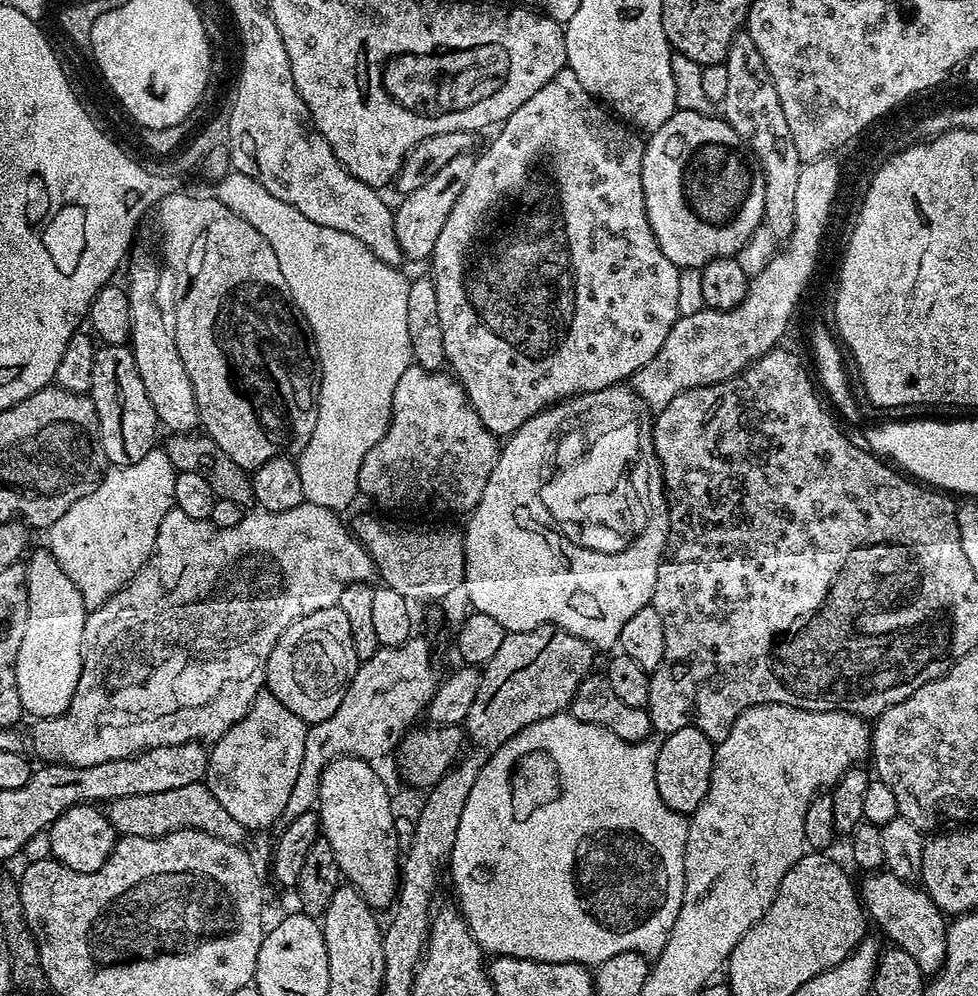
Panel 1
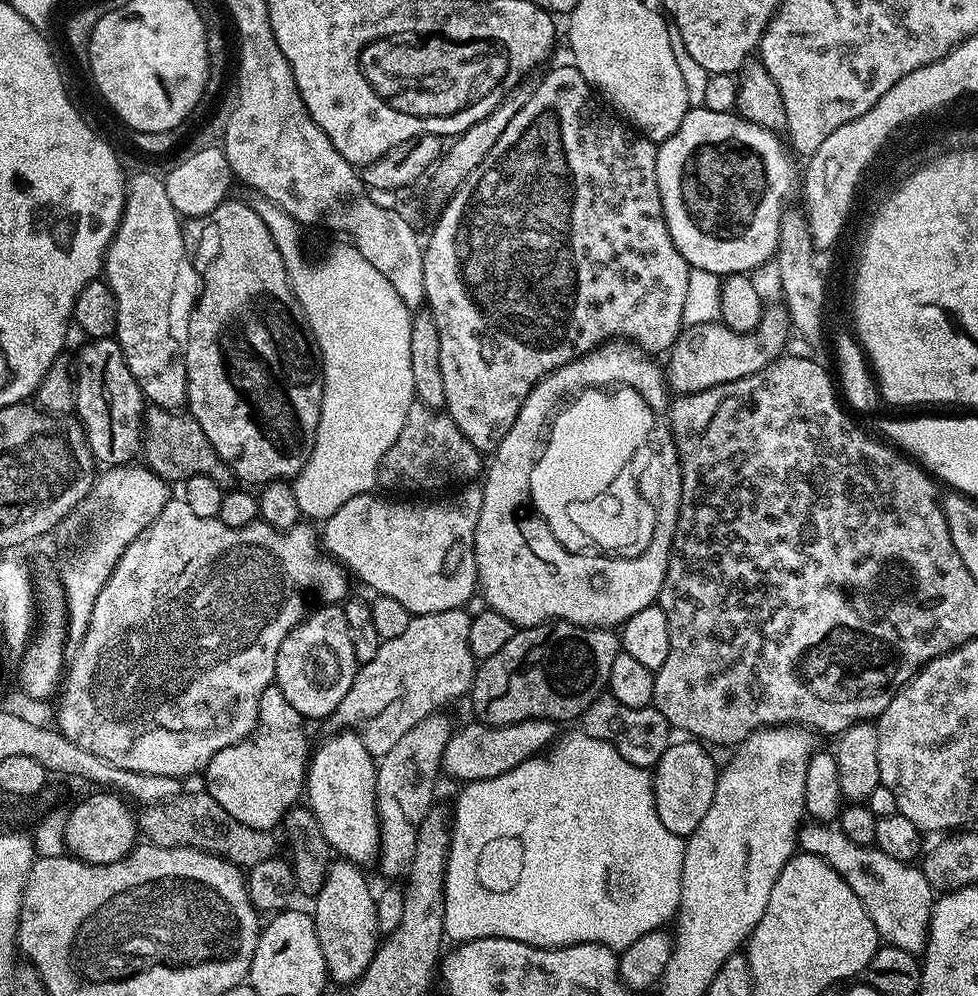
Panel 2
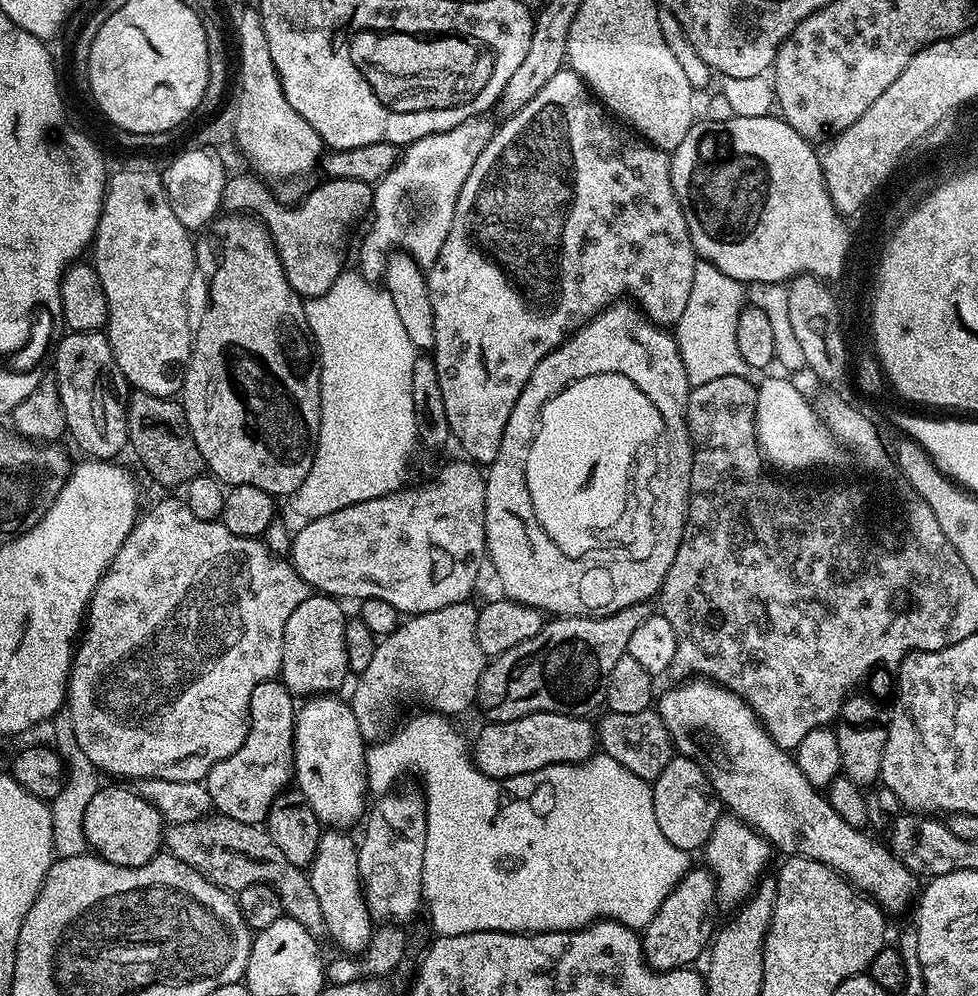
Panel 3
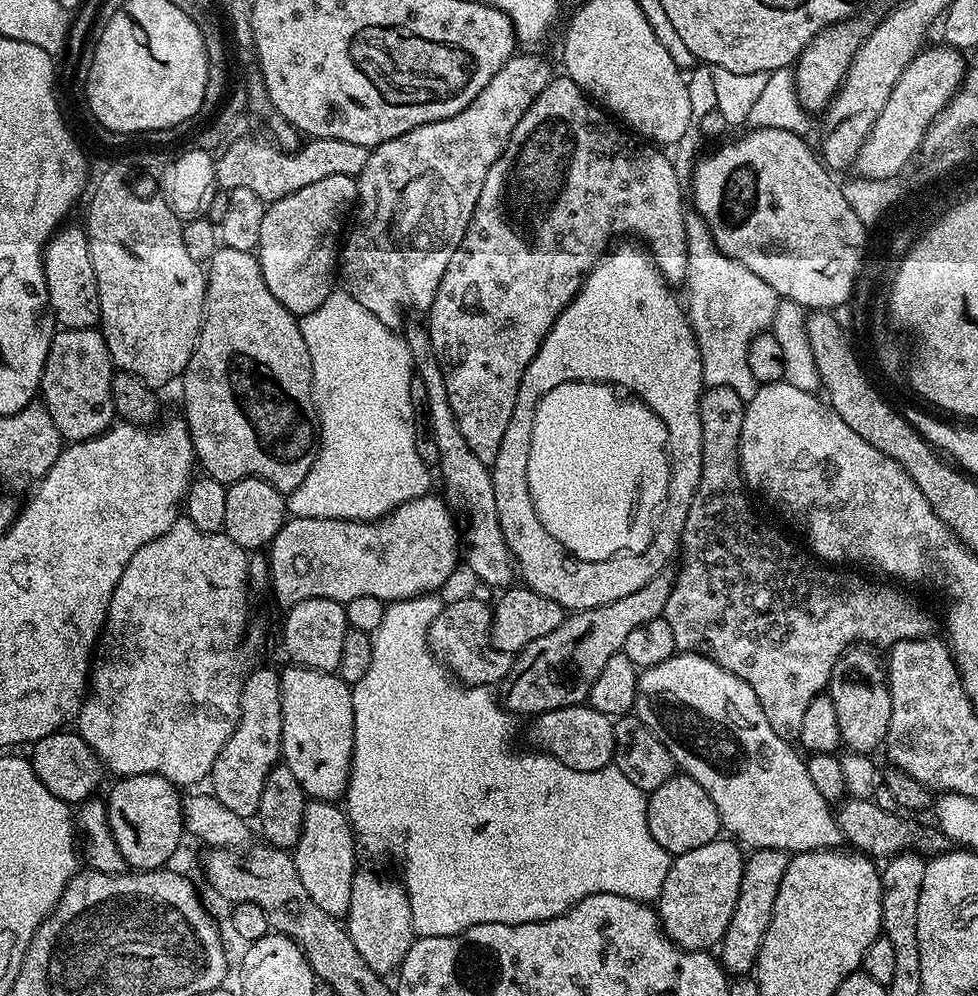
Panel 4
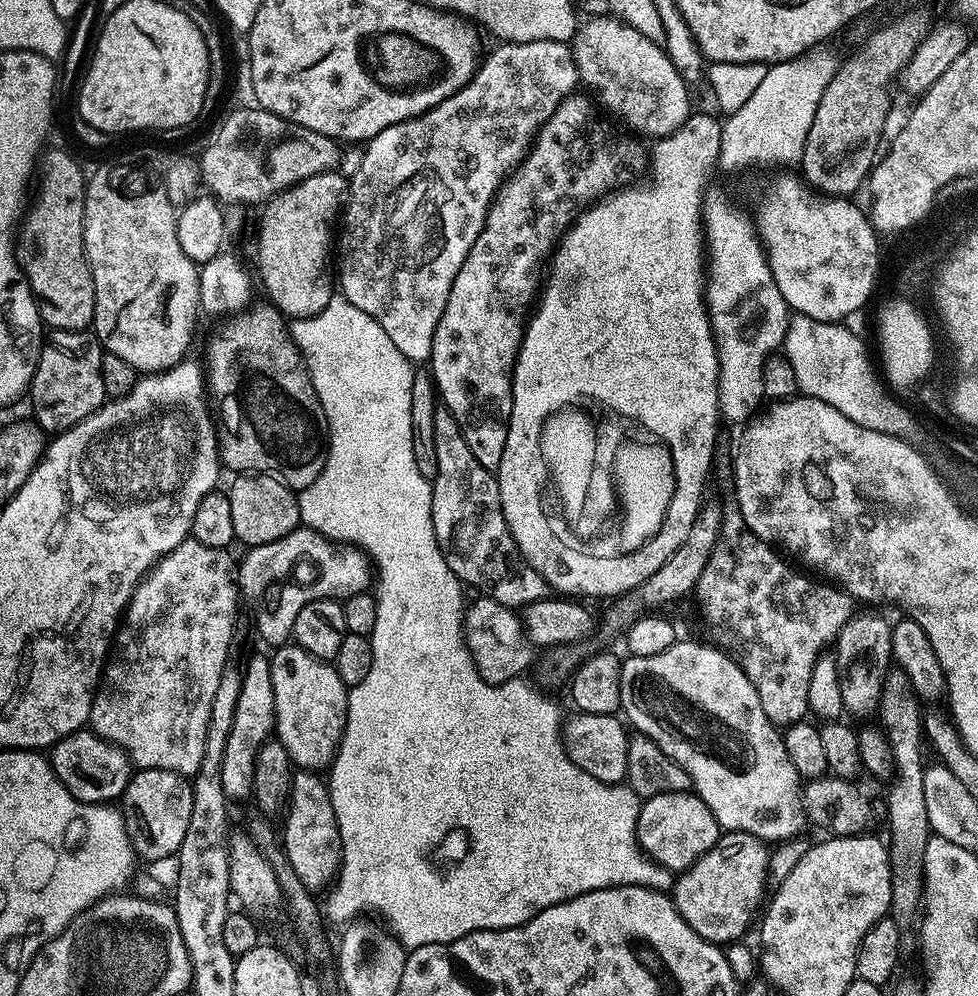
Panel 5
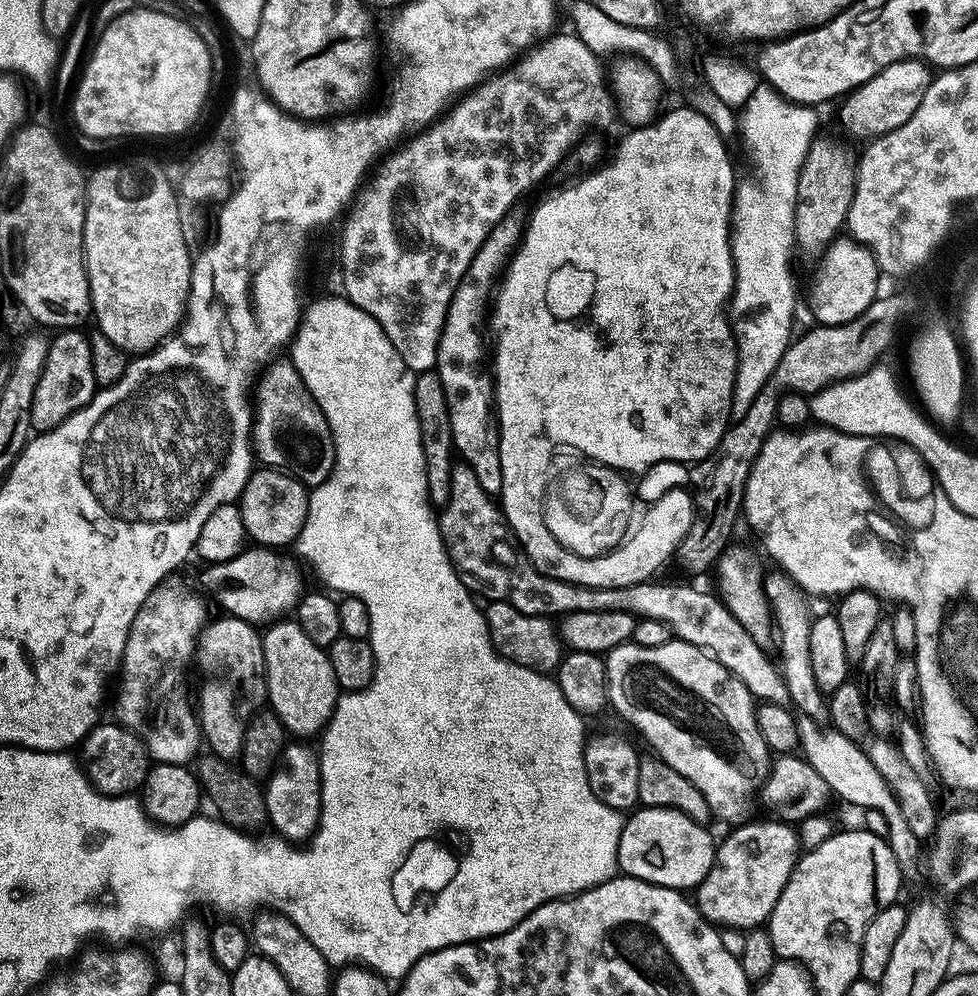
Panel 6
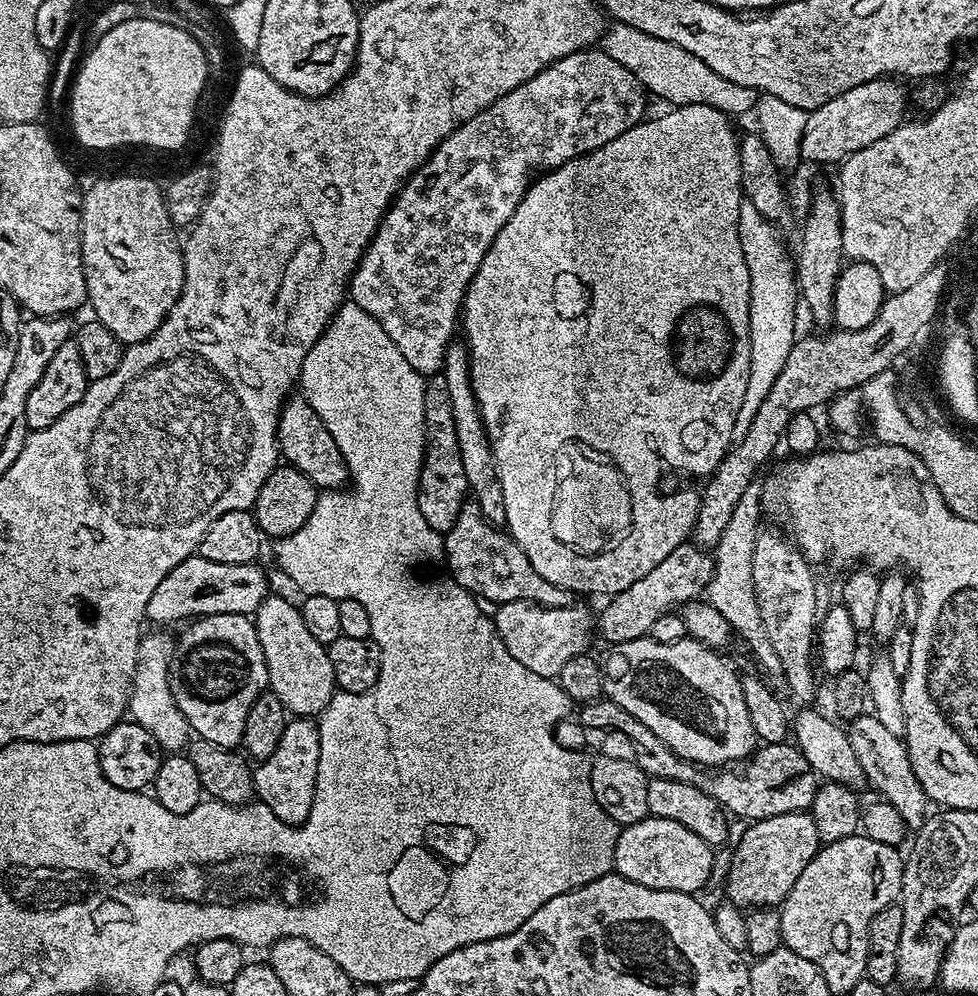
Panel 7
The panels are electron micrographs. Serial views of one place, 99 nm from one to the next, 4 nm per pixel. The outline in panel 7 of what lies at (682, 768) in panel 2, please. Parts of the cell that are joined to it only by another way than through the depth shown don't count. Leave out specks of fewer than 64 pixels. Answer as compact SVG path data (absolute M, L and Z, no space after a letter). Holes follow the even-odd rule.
M647 816L645 820L619 829L614 850L614 872L647 888L696 894L712 876L712 852L713 845L702 842L702 838L698 838L694 830L686 830L682 822Z

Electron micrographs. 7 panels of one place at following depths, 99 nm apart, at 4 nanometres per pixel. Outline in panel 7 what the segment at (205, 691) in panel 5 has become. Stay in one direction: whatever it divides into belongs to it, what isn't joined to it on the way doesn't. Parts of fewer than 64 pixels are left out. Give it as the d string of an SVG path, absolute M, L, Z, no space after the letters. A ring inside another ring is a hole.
M152 630L140 641L136 669L132 679L132 692L128 696L127 715L135 724L142 726L142 730L150 730L154 742L160 744L161 749L168 754L176 754L187 749L190 741L190 729L182 710L174 702L174 698L166 694L168 687L168 660L166 648L164 652L163 631Z

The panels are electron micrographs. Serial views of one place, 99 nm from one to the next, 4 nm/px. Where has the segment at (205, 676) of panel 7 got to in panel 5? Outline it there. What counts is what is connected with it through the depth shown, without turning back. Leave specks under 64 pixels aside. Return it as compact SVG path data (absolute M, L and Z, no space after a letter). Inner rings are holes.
M252 656L243 665L242 692L234 710L234 724L230 726L230 738L226 738L226 750L222 758L222 790L229 801L249 799L254 782L254 762L258 750L270 739L276 727L274 710L274 682L270 678L270 660L265 656Z

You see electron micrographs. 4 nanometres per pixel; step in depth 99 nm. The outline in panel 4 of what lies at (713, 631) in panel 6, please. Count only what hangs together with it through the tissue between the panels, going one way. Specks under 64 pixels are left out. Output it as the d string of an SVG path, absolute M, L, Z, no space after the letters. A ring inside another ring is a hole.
M412 324L406 331L408 349L415 375L422 378L422 386L426 386L428 399L428 417L432 427L432 437L438 446L440 462L438 471L444 479L442 495L449 505L462 517L468 525L463 525L462 540L466 545L466 564L468 568L484 584L495 590L503 590L513 583L512 575L518 572L508 537L502 534L502 526L498 518L498 502L496 501L496 482L489 465L484 464L474 455L474 450L466 446L466 438L462 438L462 430L458 430L458 422L454 418L454 410L450 410L450 398L446 394L446 378L442 378L442 366L436 357L434 346L430 342L427 327Z

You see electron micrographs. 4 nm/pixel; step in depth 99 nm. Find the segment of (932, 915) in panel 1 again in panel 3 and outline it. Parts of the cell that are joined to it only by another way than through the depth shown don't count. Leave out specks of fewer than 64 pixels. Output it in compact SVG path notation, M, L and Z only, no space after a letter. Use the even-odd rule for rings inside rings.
M688 678L676 682L661 696L659 693L658 711L660 721L666 726L668 737L672 740L673 749L681 756L691 756L696 760L712 784L715 799L731 815L756 829L773 849L781 848L784 854L795 853L822 862L840 873L853 888L871 897L885 913L904 912L908 907L909 911L913 907L918 896L917 876L893 854L887 843L879 844L871 840L867 831L852 828L838 818L827 799L809 782L806 774L802 774L795 759L772 741L755 710L742 697L712 680Z

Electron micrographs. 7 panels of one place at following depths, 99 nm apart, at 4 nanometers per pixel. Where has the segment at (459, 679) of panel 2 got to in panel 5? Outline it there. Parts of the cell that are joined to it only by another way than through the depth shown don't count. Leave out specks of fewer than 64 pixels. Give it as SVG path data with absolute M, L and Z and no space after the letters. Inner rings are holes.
M480 596L467 605L464 613L464 640L468 644L476 669L486 682L501 684L525 675L532 664L534 645L524 633L524 621L513 609L502 602L494 602L488 596Z

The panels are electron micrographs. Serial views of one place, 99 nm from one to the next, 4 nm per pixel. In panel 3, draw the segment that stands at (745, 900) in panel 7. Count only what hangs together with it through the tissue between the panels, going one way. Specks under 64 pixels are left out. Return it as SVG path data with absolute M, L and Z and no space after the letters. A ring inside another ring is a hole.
M699 866L689 870L674 886L674 890L662 902L658 914L642 930L640 945L644 951L644 961L658 972L665 972L674 968L687 968L695 965L695 960L701 959L706 948L706 936L704 940L704 923L708 920L708 907L712 904L712 898L716 896L716 883L711 877L707 867Z

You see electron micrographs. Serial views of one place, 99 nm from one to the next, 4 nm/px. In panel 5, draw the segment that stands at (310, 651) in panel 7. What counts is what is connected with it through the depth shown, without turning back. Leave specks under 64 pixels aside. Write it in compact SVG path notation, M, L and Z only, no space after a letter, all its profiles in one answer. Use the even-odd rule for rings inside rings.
M295 642L277 647L273 652L276 653L270 656L270 678L274 682L275 739L286 746L286 754L297 769L327 769L344 733L350 689L338 678L329 661L319 660Z

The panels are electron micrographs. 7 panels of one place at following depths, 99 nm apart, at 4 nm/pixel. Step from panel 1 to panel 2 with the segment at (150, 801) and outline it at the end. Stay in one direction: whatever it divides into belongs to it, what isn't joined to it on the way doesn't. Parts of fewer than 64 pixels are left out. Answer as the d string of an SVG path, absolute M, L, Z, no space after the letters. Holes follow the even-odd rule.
M206 790L187 792L175 800L139 809L138 832L147 843L163 848L197 848L237 864L241 870L253 868L255 864L271 860L277 855L276 840L271 831L263 832L238 822L238 818L226 814L226 810L222 810L222 806L218 806L218 802L214 802Z

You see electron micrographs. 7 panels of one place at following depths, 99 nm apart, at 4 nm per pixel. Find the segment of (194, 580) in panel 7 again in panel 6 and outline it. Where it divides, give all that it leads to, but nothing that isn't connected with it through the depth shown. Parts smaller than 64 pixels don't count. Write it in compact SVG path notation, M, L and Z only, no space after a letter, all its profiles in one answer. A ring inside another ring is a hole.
M248 546L230 558L230 562L205 567L204 580L227 615L236 616L247 624L268 626L287 617L300 603L302 595L300 587L304 580L300 577L301 565L284 555L288 554L263 546Z

